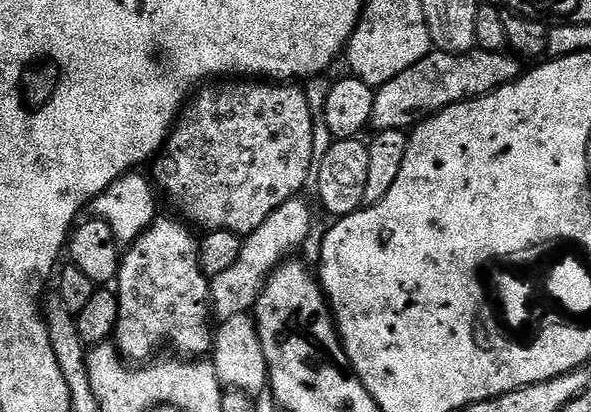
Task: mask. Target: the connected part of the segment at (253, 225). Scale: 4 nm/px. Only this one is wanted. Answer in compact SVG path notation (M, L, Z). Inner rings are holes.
M223 81L218 85L204 86L202 90L184 106L165 144L165 150L154 160L154 182L157 184L158 190L162 192L162 194L164 191L164 193L175 202L176 209L180 211L178 214L182 216L188 224L194 225L196 228L203 227L202 230L204 232L228 231L234 235L246 237L253 234L257 229L261 229L261 225L265 225L267 218L281 205L285 205L285 201L296 198L296 196L302 192L299 190L306 185L307 178L309 178L308 183L312 178L313 164L317 159L315 154L315 142L313 141L313 129L315 128L316 118L307 100L306 90L299 85L272 85L267 81Z

